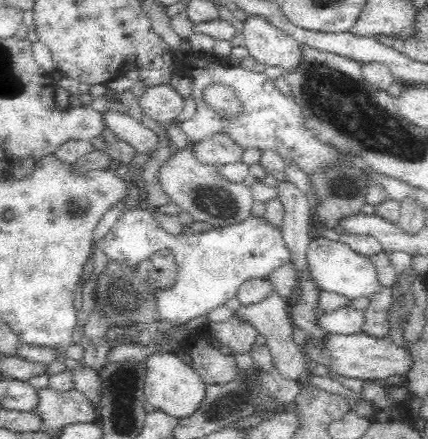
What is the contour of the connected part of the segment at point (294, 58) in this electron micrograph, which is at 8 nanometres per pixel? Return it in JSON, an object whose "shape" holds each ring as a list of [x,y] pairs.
{"shape":[[[249,16],[248,20],[243,22],[243,24],[241,31],[245,36],[244,45],[254,59],[266,67],[280,67],[283,72],[294,72],[296,68],[300,68],[303,52],[298,42],[290,37],[288,33],[270,25],[260,16]]]}

